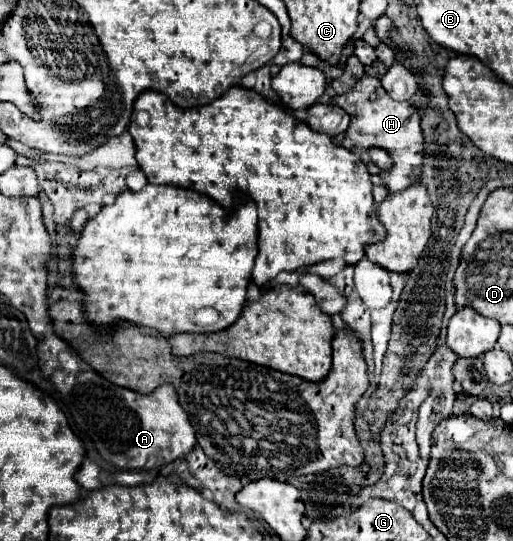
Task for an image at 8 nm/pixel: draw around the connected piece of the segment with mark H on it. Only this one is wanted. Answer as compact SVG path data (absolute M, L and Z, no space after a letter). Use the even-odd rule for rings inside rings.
M364 74L358 78L356 86L342 94L336 96L334 106L344 108L350 114L350 126L346 130L346 138L342 140L342 146L354 152L372 174L382 174L382 182L390 192L398 192L414 184L422 172L422 160L424 160L424 136L420 128L420 112L410 104L410 102L398 102L388 96L388 92L382 88L380 78ZM374 94L378 94L378 100L370 100ZM380 146L388 150L394 158L394 168L392 170L378 170L370 158L368 158L368 148Z

